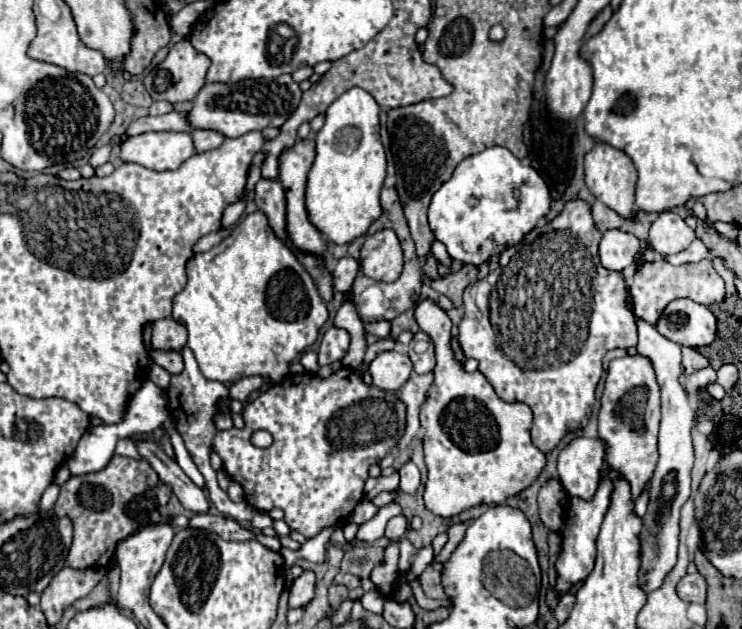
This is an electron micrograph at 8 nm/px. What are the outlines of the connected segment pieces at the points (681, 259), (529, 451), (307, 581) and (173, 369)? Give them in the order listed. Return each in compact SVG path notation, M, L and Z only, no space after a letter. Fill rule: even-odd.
M697 240L697 244L693 244L693 246L697 246L697 248L687 248L685 252L681 252L681 254L677 254L677 256L667 256L667 260L671 262L671 264L685 264L685 262L699 262L703 256L705 256L705 252L707 252L707 248Z
M425 298L415 306L415 320L421 330L425 330L431 340L435 342L435 354L437 354L437 366L433 370L435 380L427 394L425 404L421 406L421 426L425 428L423 436L423 448L425 448L425 464L429 470L429 478L425 484L425 508L437 516L451 518L455 514L461 514L463 510L469 510L471 506L479 504L505 504L509 496L515 496L515 492L521 492L527 488L535 476L543 470L545 454L539 452L531 438L531 410L525 404L507 404L503 402L491 384L485 380L481 372L463 372L461 364L455 362L451 352L451 318L447 312L439 306L437 300Z
M305 570L289 590L289 608L303 608L315 598L315 574Z
M151 350L151 358L155 364L165 368L169 374L183 372L183 358L179 352L155 352L155 350Z

